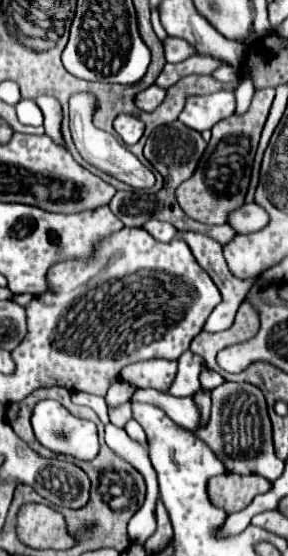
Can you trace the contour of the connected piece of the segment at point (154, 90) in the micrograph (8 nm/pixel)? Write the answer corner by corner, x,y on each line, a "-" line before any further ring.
151,85
135,97
135,105
143,109
143,101
163,101
163,99
165,99
165,89
161,89
159,85

